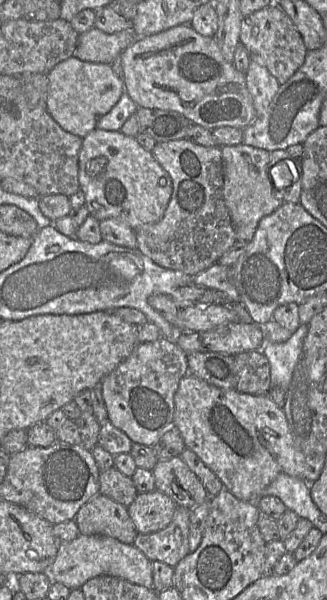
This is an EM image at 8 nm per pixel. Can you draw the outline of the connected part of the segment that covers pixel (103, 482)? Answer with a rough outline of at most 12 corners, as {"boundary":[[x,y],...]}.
{"boundary":[[112,467],[100,472],[100,494],[126,508],[138,492]]}

